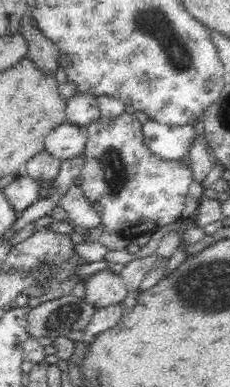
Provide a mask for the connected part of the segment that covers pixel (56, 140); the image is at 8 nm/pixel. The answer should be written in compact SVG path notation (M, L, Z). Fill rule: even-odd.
M62 123L51 130L45 138L45 150L59 160L67 160L81 156L87 143L84 128L71 123Z

